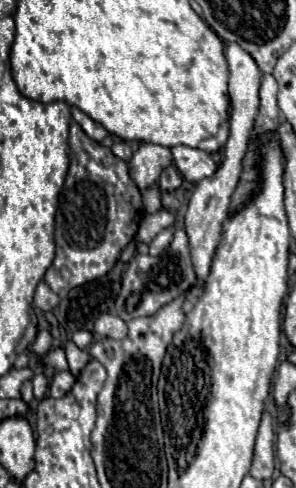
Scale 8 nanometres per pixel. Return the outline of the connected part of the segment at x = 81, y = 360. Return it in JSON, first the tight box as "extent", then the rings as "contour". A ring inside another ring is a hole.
{"extent":[64,341,90,375],"contour":[[[68,341],[68,343],[64,345],[64,351],[66,351],[66,359],[68,365],[70,365],[70,373],[72,373],[72,375],[80,373],[80,369],[84,369],[84,365],[90,361],[90,353],[78,349],[72,341]]]}

